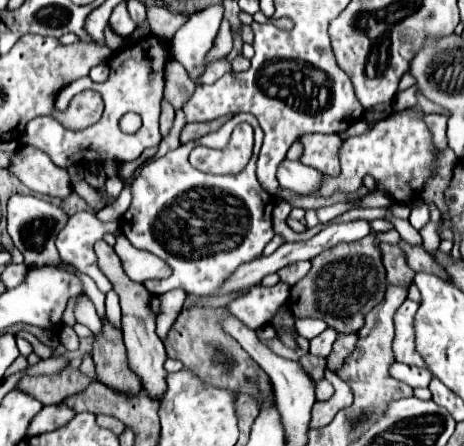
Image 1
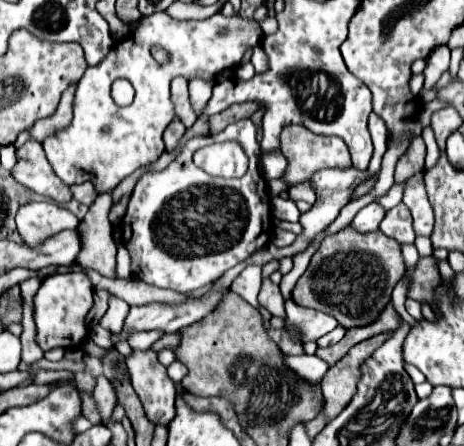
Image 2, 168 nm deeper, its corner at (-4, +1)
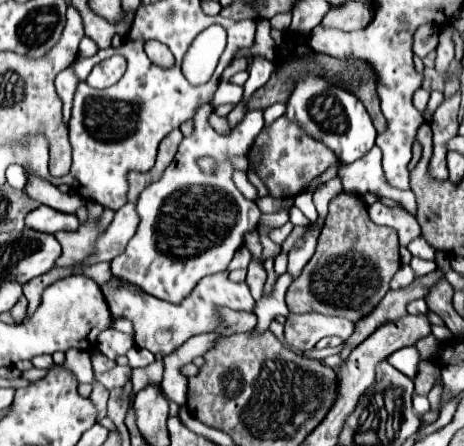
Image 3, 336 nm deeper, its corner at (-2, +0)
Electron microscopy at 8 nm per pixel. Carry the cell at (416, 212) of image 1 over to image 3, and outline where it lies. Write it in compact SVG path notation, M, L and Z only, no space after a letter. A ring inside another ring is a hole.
M411 258L411 268L415 270L415 274L417 276L425 276L425 274L429 274L429 272L433 272L435 268L437 268L437 264L435 262L427 262L427 260L423 260L423 258Z

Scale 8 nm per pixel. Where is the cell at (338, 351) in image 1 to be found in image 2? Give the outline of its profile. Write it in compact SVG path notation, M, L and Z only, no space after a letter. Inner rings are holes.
M391 333L375 335L361 345L355 345L341 361L337 361L321 379L321 389L325 397L325 421L333 421L353 399L357 393L357 383L361 379L361 365L365 359L373 355L377 347L381 347Z

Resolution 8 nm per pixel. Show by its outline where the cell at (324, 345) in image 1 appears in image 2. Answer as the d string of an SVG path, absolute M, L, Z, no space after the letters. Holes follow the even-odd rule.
M339 325L337 329L333 329L333 331L331 331L331 333L327 333L325 337L321 337L321 339L317 341L317 345L319 345L319 347L327 347L327 345L333 345L333 343L339 343L339 341L343 339L343 335L345 335L345 333L347 333L347 329Z

